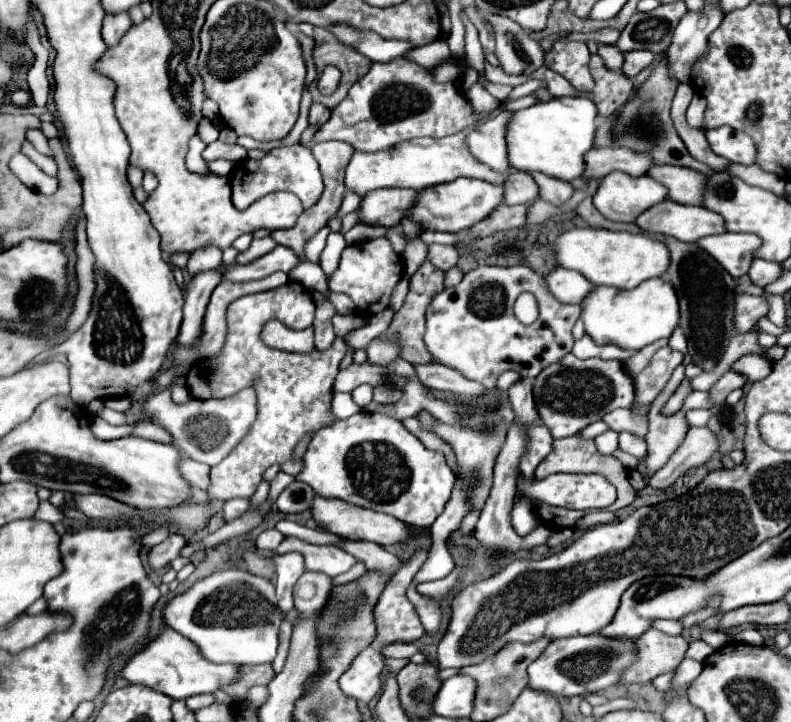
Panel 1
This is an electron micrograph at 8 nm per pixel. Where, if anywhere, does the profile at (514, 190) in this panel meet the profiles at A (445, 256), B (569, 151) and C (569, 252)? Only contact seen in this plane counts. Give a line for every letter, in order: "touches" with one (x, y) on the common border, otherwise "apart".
A: apart
B: touches (523, 170)
C: apart

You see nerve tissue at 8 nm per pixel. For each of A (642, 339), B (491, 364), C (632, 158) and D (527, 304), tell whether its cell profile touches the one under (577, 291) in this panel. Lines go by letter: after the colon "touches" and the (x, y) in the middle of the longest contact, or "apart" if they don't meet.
A: touches (586, 295)
B: touches (555, 297)
C: apart
D: apart

